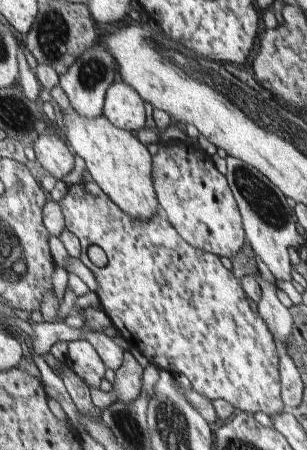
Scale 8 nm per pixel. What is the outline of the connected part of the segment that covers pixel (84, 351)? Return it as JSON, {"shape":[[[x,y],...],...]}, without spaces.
{"shape":[[[76,339],[67,341],[67,343],[67,357],[73,360],[69,366],[74,368],[73,371],[82,378],[88,387],[99,388],[107,368],[99,352],[86,339]]]}

